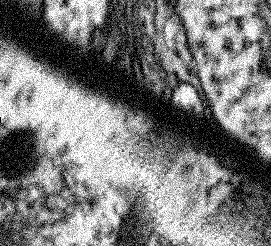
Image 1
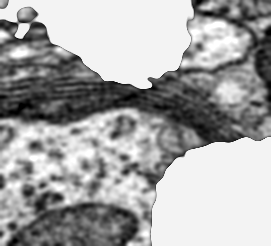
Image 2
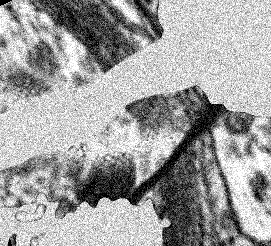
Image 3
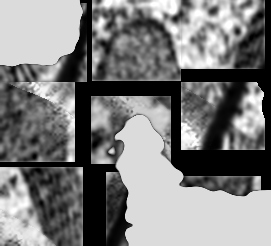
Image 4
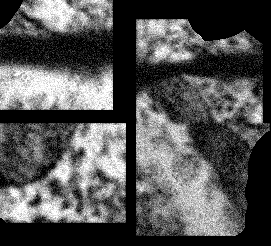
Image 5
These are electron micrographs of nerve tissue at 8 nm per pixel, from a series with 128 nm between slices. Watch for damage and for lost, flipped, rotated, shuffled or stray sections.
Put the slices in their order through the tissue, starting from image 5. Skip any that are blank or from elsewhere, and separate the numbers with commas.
5, 1, 2, 4, 3

